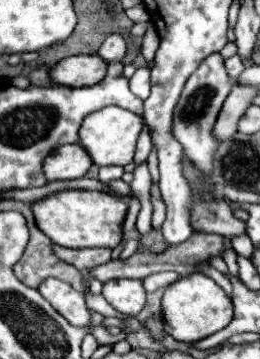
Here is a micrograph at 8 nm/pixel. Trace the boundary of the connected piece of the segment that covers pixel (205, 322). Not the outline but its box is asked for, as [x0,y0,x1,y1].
[161,274,233,342]

